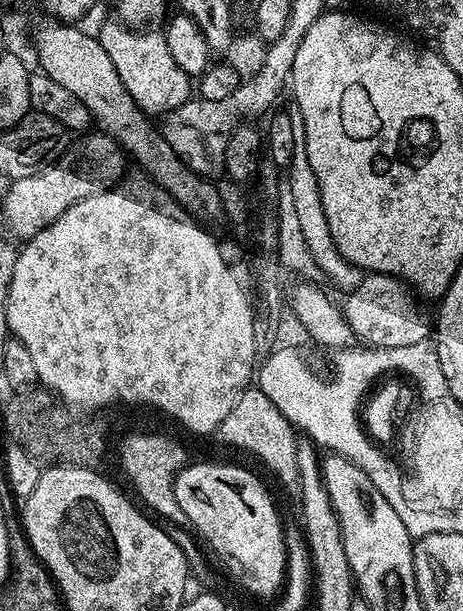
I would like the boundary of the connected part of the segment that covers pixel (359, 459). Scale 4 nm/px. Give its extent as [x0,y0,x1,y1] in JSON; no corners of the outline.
[255,338,441,519]

